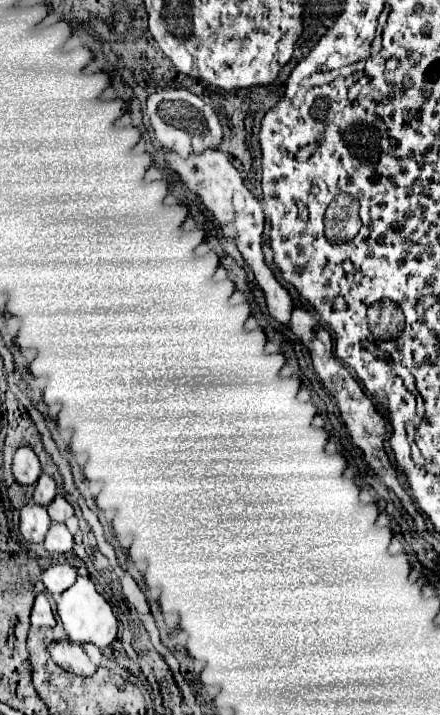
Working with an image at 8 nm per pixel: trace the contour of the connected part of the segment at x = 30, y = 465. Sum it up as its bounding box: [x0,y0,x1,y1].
[13,448,41,484]

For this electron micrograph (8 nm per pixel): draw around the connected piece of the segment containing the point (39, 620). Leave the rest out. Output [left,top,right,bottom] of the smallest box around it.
[31,594,55,628]

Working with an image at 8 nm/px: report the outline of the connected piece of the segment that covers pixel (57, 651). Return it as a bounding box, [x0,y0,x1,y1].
[49,642,97,676]

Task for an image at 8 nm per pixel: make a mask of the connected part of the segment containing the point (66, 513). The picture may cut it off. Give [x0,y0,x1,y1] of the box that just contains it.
[47,496,73,522]

